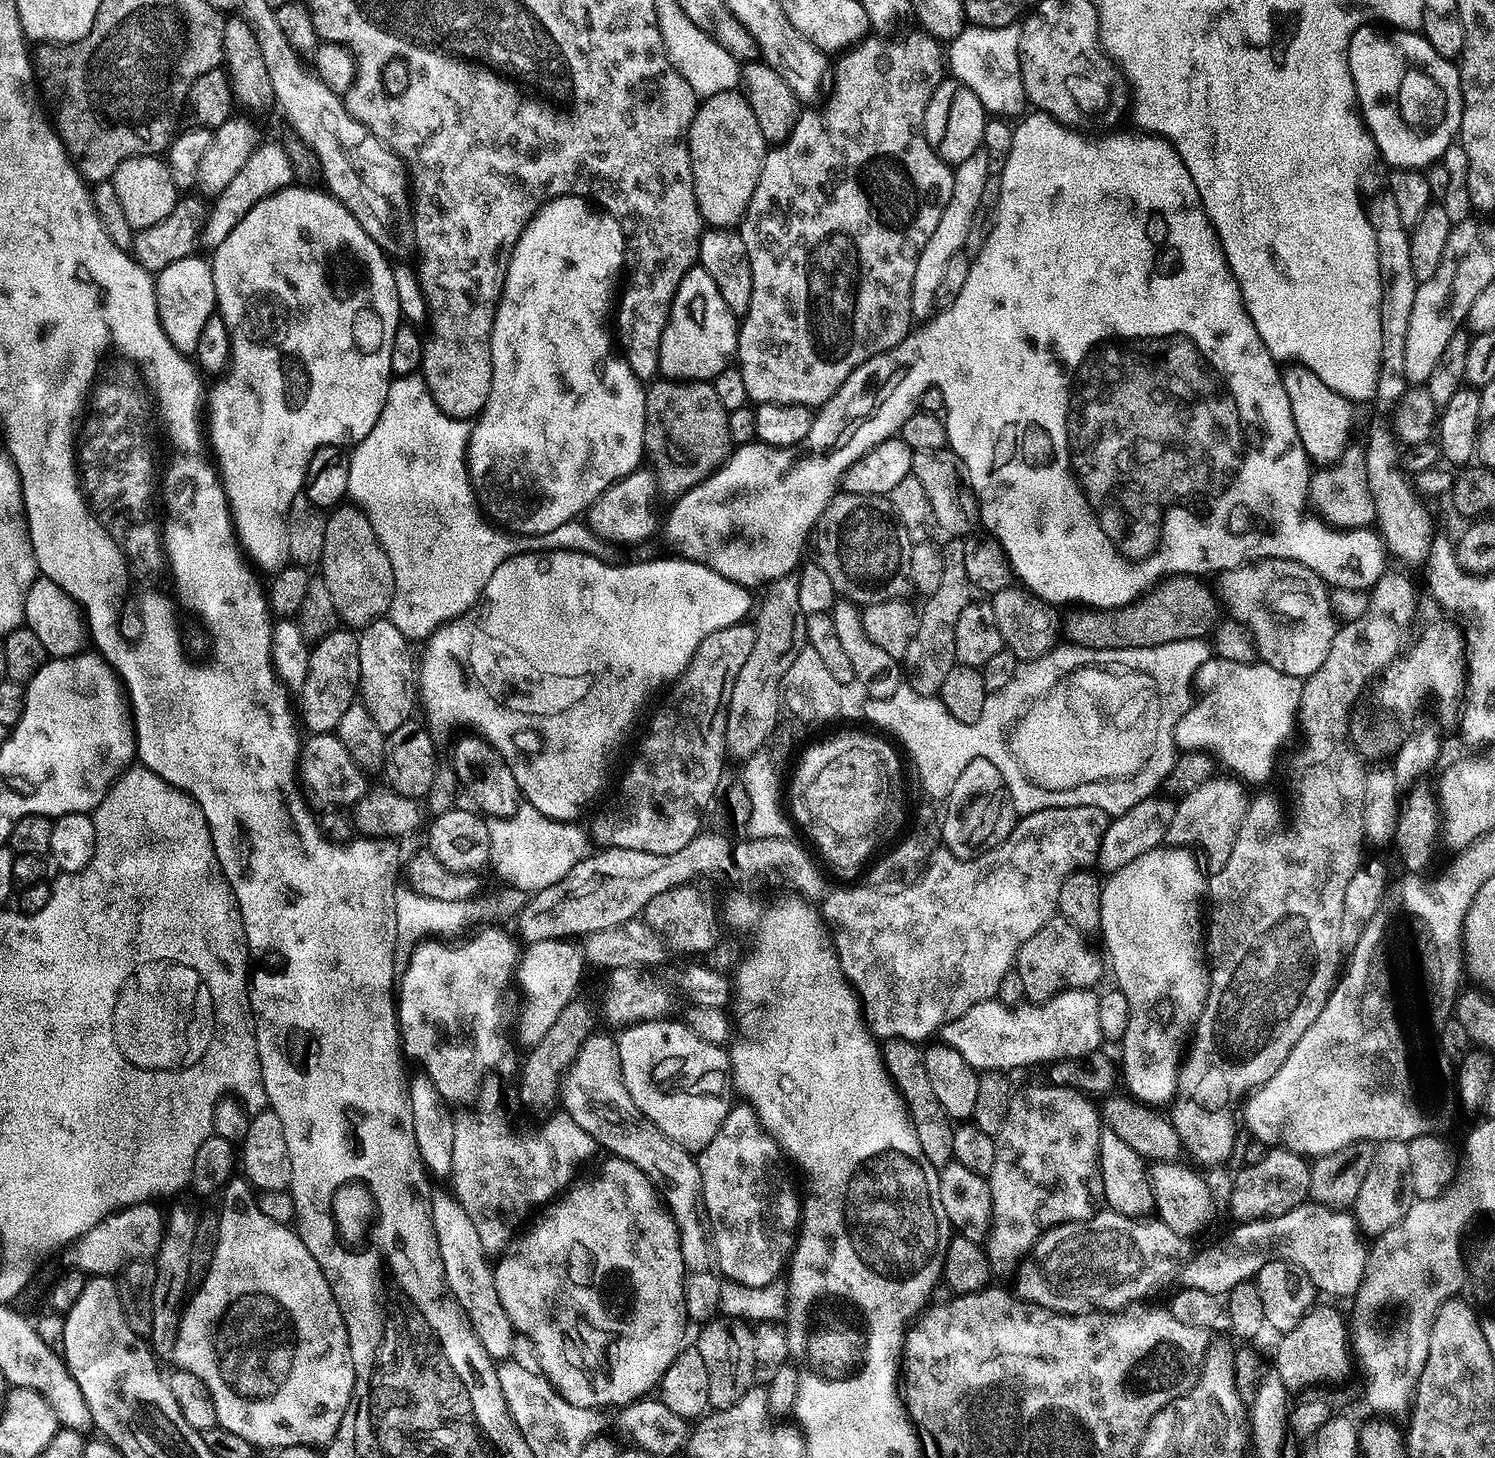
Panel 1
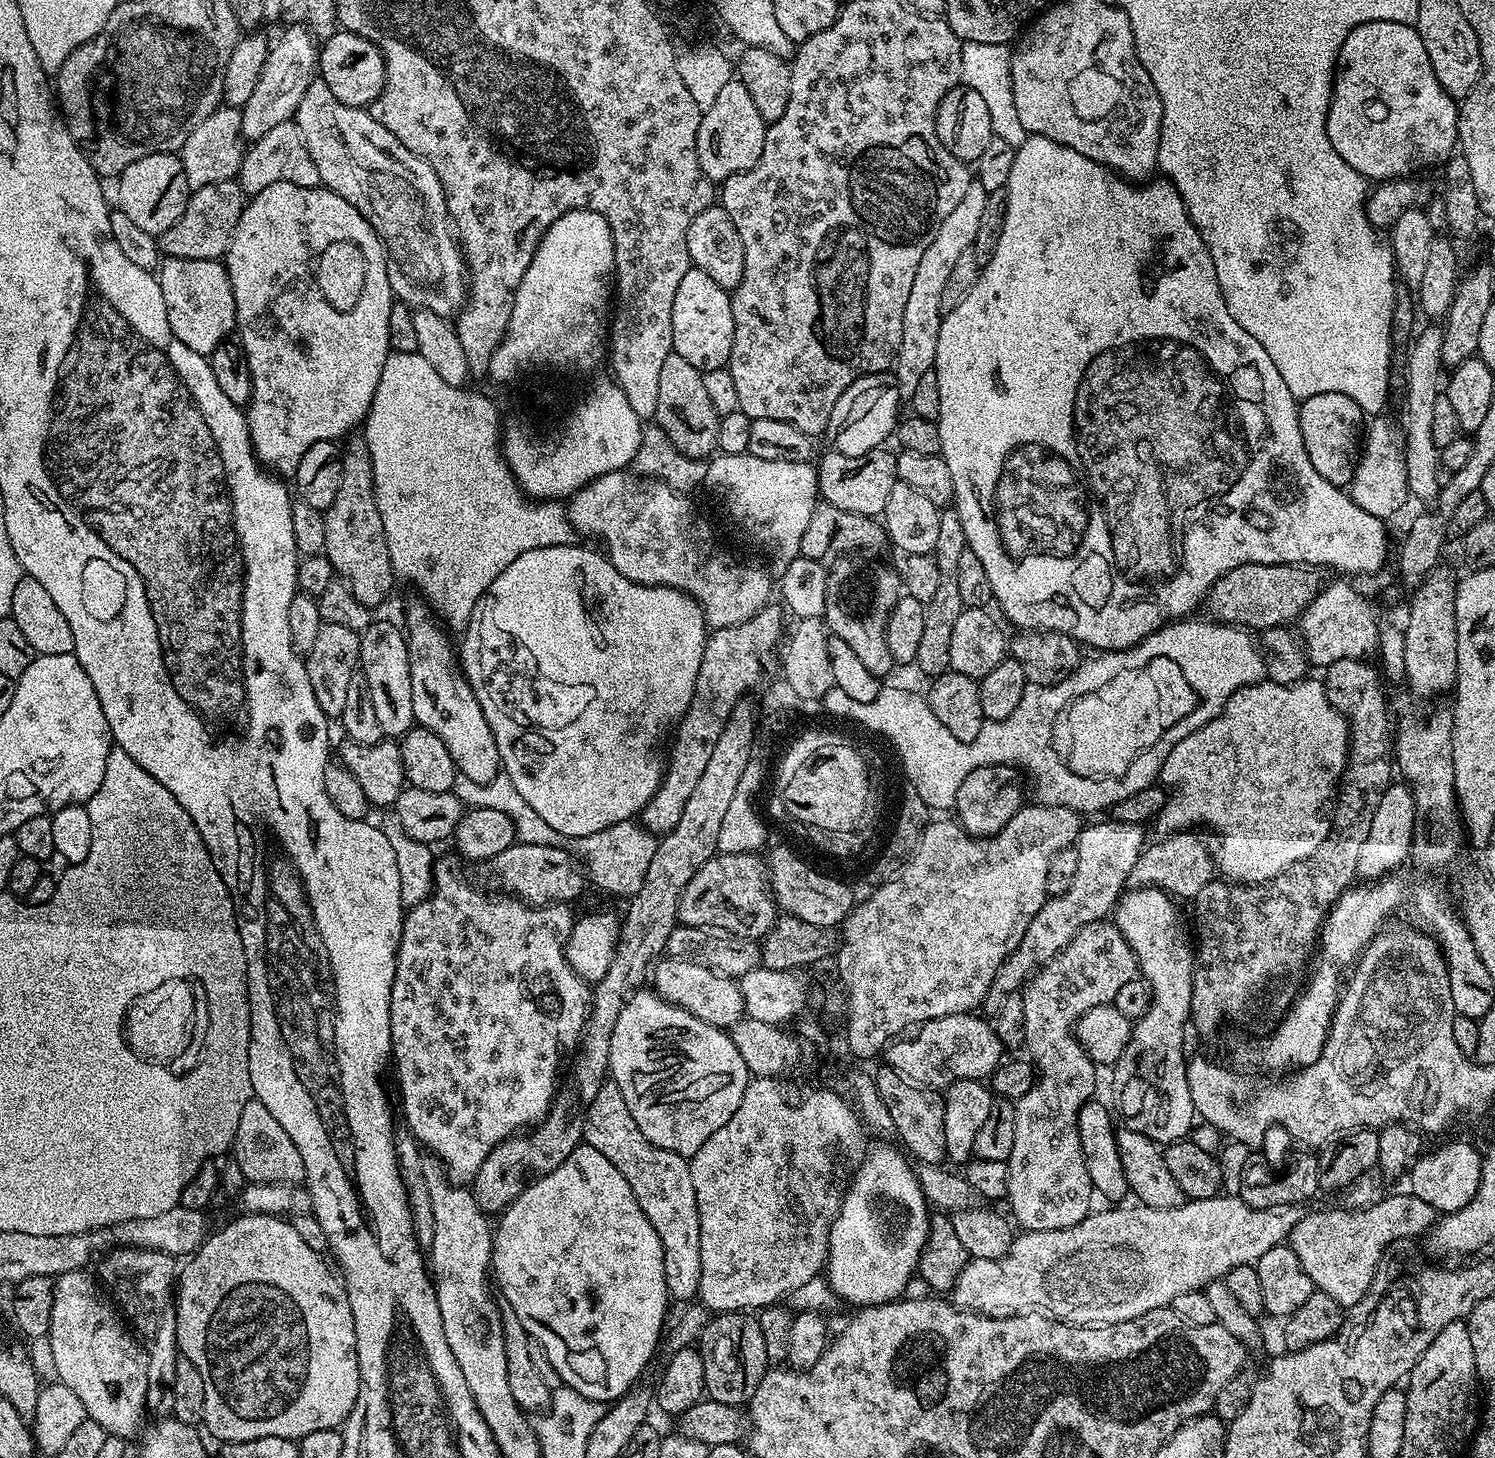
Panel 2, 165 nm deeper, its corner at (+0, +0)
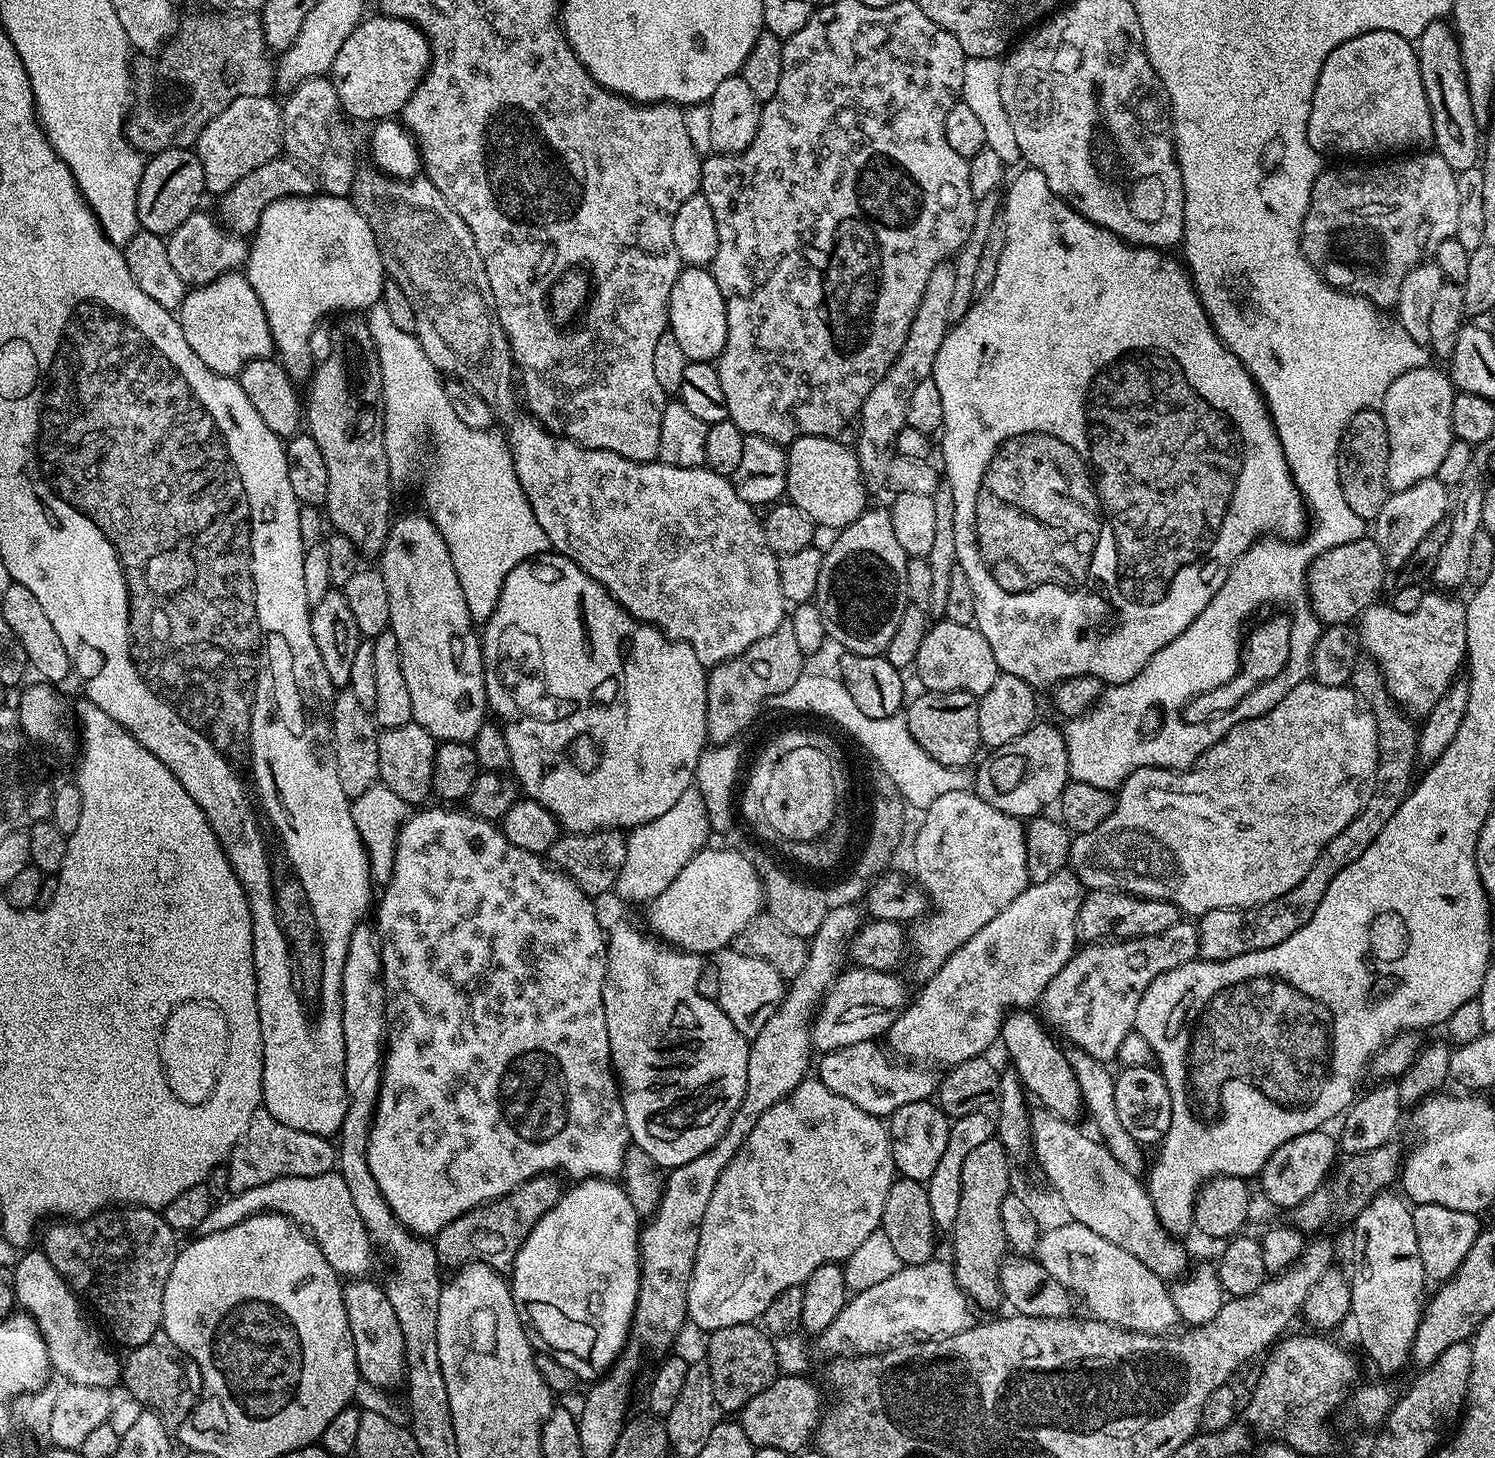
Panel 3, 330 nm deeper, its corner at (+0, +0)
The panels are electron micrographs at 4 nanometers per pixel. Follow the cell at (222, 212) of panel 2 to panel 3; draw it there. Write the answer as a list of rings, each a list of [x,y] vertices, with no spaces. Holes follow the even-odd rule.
[[[277,158],[258,166],[250,174],[246,174],[246,178],[238,178],[238,182],[234,182],[234,186],[219,197],[220,205],[217,206],[215,215],[231,235],[248,238],[256,231],[262,218],[262,210],[266,210],[270,202],[287,196],[311,196],[317,188],[317,177],[309,169],[291,158]]]

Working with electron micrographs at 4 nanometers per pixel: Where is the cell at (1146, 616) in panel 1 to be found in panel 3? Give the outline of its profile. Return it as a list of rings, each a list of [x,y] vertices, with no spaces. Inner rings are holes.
[[[1361,538],[1326,550],[1308,567],[1308,603],[1324,626],[1351,625],[1365,610],[1377,603],[1384,584],[1383,552],[1372,538]]]

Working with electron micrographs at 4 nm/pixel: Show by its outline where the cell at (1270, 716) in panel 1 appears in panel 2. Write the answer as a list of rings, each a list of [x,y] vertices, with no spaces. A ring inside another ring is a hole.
[[[1305,678],[1299,684],[1261,682],[1239,688],[1214,719],[1182,738],[1160,767],[1159,783],[1171,790],[1171,795],[1154,827],[1160,834],[1171,834],[1209,824],[1220,835],[1220,845],[1214,848],[1215,867],[1231,883],[1264,884],[1290,866],[1310,859],[1328,837],[1330,805],[1349,767],[1349,724],[1328,700],[1323,683],[1312,679]]]

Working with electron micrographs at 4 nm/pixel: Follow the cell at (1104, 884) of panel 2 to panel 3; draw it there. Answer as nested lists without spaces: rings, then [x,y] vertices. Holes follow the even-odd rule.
[[[1068,870],[1054,878],[1046,878],[1046,882],[1029,883],[1022,894],[1018,894],[1018,898],[1014,898],[1014,902],[1010,902],[1010,906],[998,914],[998,918],[990,918],[990,922],[986,922],[986,926],[982,926],[974,938],[958,946],[958,950],[946,958],[940,969],[927,977],[916,1001],[913,1004],[911,1001],[888,1027],[887,1047],[897,1057],[924,1066],[955,1066],[975,1056],[984,1056],[987,1048],[997,1043],[1000,1026],[1009,1011],[1031,1009],[1046,986],[1050,986],[1050,978],[1054,978],[1054,974],[1058,974],[1058,970],[1062,970],[1062,966],[1066,966],[1069,958],[1077,952],[1076,923],[1085,895],[1086,889],[1080,879]]]

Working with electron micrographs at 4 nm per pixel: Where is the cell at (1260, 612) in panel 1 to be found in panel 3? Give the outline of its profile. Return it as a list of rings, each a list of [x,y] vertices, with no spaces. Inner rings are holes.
[[[1444,590],[1425,591],[1418,610],[1410,610],[1410,614],[1402,614],[1394,610],[1387,603],[1377,602],[1371,608],[1358,617],[1360,632],[1358,631],[1358,644],[1364,648],[1369,657],[1376,661],[1381,674],[1384,675],[1384,684],[1388,687],[1388,693],[1392,701],[1400,705],[1401,709],[1409,717],[1423,718],[1427,716],[1434,706],[1438,706],[1438,700],[1442,694],[1457,679],[1462,663],[1465,661],[1468,647],[1466,646],[1466,604],[1462,599],[1455,600],[1455,595]]]

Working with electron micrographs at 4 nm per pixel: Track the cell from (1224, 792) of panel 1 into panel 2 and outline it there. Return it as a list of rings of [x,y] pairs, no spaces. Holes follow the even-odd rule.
[[[1185,830],[1165,835],[1158,844],[1152,843],[1140,853],[1134,870],[1130,870],[1129,889],[1155,886],[1181,901],[1195,901],[1196,895],[1214,878],[1214,852],[1199,836],[1199,831]]]

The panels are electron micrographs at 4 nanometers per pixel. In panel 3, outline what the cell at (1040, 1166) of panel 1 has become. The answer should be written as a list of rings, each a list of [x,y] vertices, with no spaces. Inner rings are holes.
[[[1192,922],[1170,926],[1170,930],[1162,930],[1160,936],[1085,943],[1058,974],[1050,978],[1050,986],[1046,986],[1038,1001],[1039,1015],[1053,1033],[1064,1035],[1071,1047],[1081,1048],[1090,1058],[1115,1061],[1122,1042],[1133,1035],[1138,1002],[1146,986],[1150,986],[1158,974],[1199,956],[1200,930]]]

